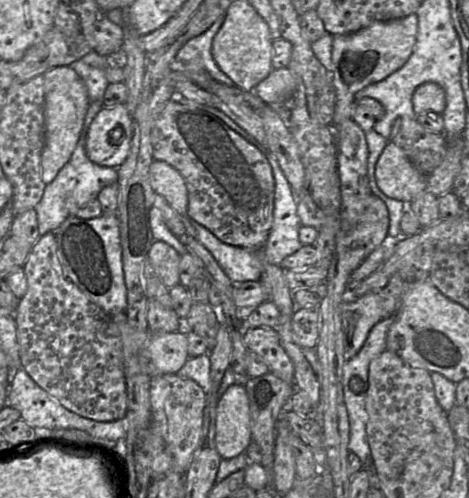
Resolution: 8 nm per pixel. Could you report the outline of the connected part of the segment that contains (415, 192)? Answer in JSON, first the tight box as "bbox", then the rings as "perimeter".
{"bbox":[375,140,428,204],"perimeter":[[[389,140],[375,169],[377,185],[389,198],[409,204],[428,189],[427,176],[409,160],[402,148]]]}

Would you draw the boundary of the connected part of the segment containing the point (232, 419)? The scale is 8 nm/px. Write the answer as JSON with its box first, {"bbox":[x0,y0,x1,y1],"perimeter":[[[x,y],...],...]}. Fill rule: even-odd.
{"bbox":[216,383,251,459],"perimeter":[[[235,383],[217,404],[216,447],[222,459],[231,459],[245,452],[251,441],[247,391],[244,385]]]}

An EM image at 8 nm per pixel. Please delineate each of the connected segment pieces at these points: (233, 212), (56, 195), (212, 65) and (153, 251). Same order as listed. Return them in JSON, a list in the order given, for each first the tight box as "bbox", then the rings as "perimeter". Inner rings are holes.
[{"bbox":[151,101,275,251],"perimeter":[[[169,101],[151,133],[152,156],[164,161],[183,176],[188,191],[189,218],[198,222],[222,242],[259,251],[264,248],[273,222],[275,179],[268,158],[215,114]]]},{"bbox":[35,100,118,236],"perimeter":[[[103,100],[90,103],[79,141],[69,162],[59,171],[56,178],[46,185],[43,196],[35,207],[40,236],[55,231],[78,207],[97,198],[104,187],[118,182],[118,168],[95,164],[86,154],[86,141],[90,125],[103,107]]]},{"bbox":[175,14,235,86],"perimeter":[[[225,14],[220,16],[205,32],[187,41],[178,51],[175,63],[176,65],[198,63],[215,81],[234,86],[235,83],[220,69],[212,55],[214,37],[223,25],[224,20]]]},{"bbox":[147,241,180,289],"perimeter":[[[154,241],[147,255],[162,284],[170,289],[180,283],[180,254],[162,241]]]}]

